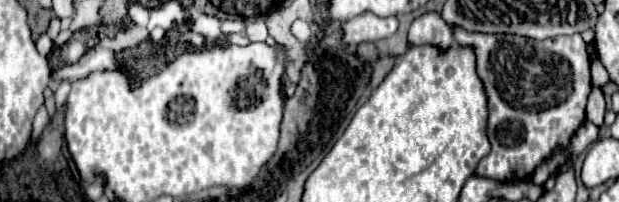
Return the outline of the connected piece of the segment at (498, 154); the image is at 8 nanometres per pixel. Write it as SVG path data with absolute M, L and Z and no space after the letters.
M454 31L454 39L460 47L470 47L476 55L476 73L484 83L488 97L488 121L486 135L490 139L490 153L478 163L474 175L488 177L496 181L520 181L530 177L534 169L556 149L566 147L570 137L586 119L586 101L590 95L590 61L586 53L586 43L580 33L560 35L554 39L528 39L520 35L472 35L468 31Z

